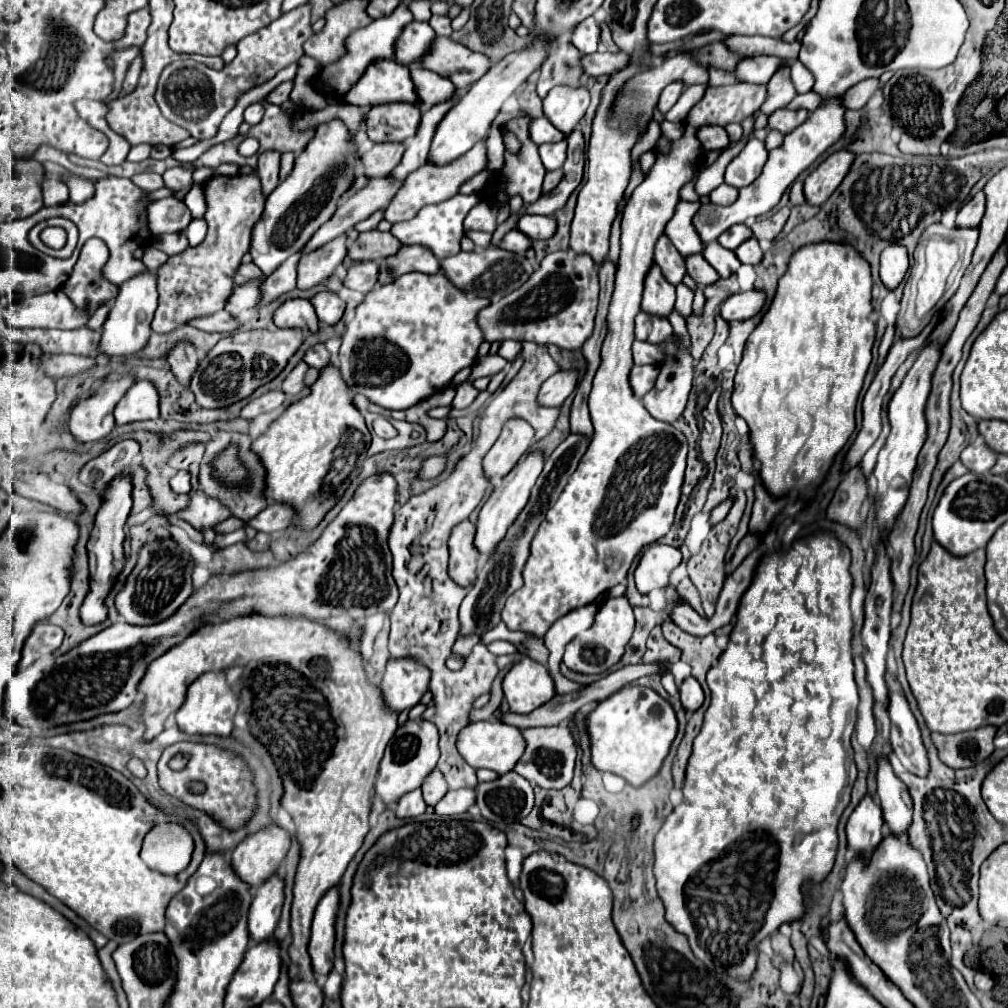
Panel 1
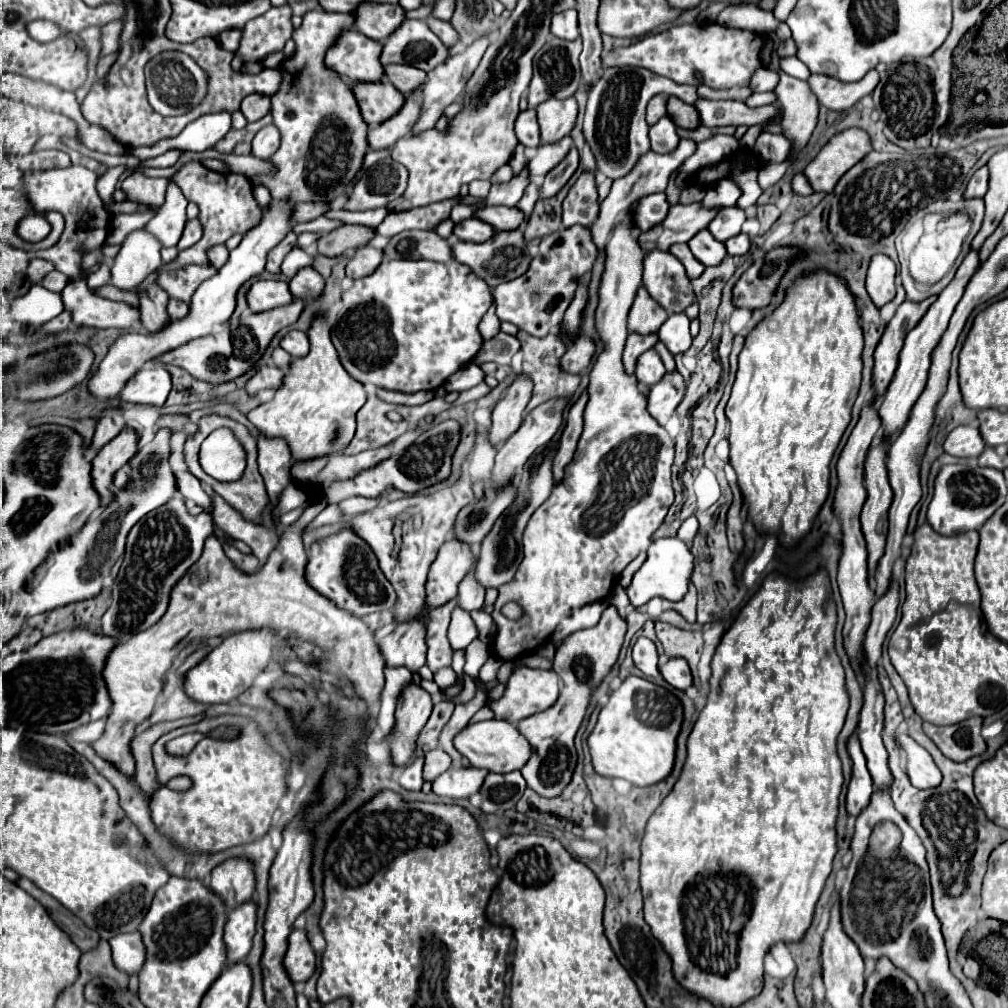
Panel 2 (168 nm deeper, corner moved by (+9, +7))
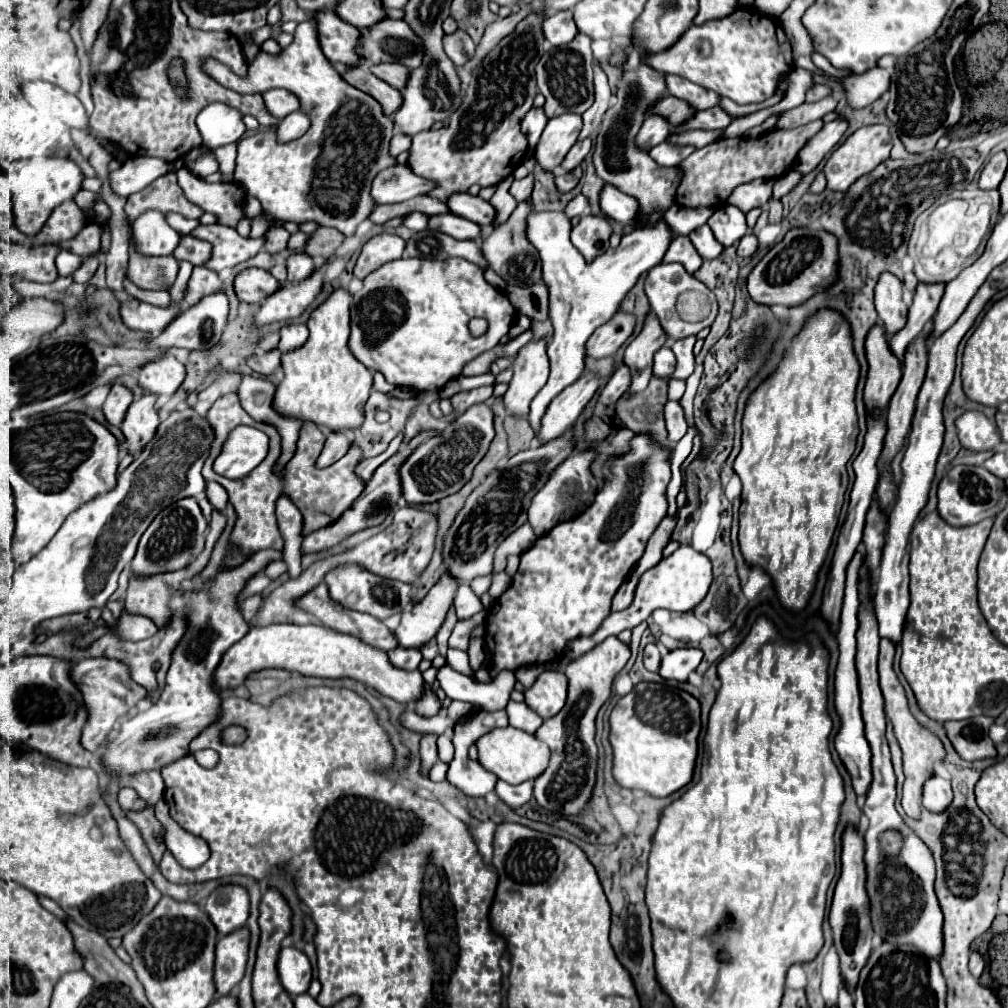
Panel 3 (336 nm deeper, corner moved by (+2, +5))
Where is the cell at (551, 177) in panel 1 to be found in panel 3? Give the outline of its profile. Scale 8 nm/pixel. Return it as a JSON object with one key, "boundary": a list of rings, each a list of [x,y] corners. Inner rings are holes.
{"boundary":[[[529,202],[517,204],[513,214],[509,216],[507,222],[497,226],[493,234],[481,244],[481,254],[487,260],[487,266],[493,268],[507,284],[519,284],[519,286],[529,286],[535,282],[541,282],[541,258],[535,250],[535,246],[525,240],[523,228],[525,228],[525,218],[533,212],[533,206]]]}

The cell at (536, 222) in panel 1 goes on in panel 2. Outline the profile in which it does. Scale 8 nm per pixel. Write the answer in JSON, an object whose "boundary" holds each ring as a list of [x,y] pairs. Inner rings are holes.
{"boundary":[[[482,206],[476,208],[474,216],[490,224],[494,230],[514,230],[522,222],[522,212],[508,206]]]}

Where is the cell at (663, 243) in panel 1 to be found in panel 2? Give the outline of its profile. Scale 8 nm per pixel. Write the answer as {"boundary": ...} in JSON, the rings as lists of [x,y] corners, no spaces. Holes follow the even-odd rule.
{"boundary":[[[648,252],[644,258],[642,286],[668,312],[686,312],[696,302],[686,270],[668,252]]]}

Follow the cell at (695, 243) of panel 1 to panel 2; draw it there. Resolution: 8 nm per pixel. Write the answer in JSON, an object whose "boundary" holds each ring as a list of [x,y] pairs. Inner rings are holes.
{"boundary":[[[650,194],[640,198],[634,206],[632,206],[632,220],[634,220],[634,228],[638,228],[640,232],[646,232],[646,228],[652,228],[654,224],[658,224],[658,220],[666,218],[668,212],[668,202],[666,202],[666,194]]]}

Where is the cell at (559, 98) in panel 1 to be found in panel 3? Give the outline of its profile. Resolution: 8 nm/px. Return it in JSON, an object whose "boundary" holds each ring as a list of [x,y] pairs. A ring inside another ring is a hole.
{"boundary":[[[561,114],[557,118],[551,118],[535,148],[537,162],[545,170],[553,170],[555,166],[559,166],[569,148],[577,142],[581,126],[583,122],[579,114]]]}

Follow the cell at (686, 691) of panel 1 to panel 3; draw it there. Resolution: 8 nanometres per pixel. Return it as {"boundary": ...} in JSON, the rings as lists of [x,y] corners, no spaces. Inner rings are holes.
{"boundary":[[[697,648],[673,650],[673,652],[669,652],[667,656],[663,656],[659,674],[661,674],[665,680],[687,682],[687,676],[699,666],[701,658],[703,658],[703,652],[697,650]]]}

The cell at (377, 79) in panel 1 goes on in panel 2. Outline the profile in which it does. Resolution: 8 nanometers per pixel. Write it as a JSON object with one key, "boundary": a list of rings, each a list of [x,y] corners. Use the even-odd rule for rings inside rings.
{"boundary":[[[344,30],[326,52],[326,66],[334,72],[348,76],[350,84],[380,82],[384,68],[378,60],[380,42],[370,40],[354,30]]]}

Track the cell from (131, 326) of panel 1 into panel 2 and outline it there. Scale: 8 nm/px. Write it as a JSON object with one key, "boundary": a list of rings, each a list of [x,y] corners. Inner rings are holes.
{"boundary":[[[140,228],[130,232],[114,258],[112,284],[118,288],[134,290],[150,272],[162,266],[160,250],[162,242],[148,230]]]}

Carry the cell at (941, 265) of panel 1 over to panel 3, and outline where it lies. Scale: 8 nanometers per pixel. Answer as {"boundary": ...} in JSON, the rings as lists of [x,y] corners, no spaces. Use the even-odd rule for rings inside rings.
{"boundary":[[[947,200],[945,204],[937,206],[935,212],[929,216],[929,226],[925,224],[915,230],[915,244],[911,244],[911,256],[915,258],[915,276],[919,282],[949,282],[957,278],[957,274],[967,268],[971,262],[977,260],[977,246],[989,230],[989,204],[973,206],[967,200]],[[923,262],[939,262],[943,266],[943,274],[931,274],[923,266]]]}

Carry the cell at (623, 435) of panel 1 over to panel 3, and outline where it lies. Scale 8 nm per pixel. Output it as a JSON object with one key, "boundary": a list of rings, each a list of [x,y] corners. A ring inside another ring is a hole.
{"boundary":[[[639,432],[631,438],[629,442],[629,452],[625,454],[617,454],[617,456],[609,456],[605,460],[605,466],[603,466],[603,486],[599,488],[597,492],[597,498],[593,500],[593,506],[589,506],[589,510],[585,510],[585,514],[579,514],[577,518],[571,518],[569,522],[561,522],[557,524],[553,530],[549,530],[549,534],[543,534],[541,538],[535,540],[535,544],[525,550],[521,554],[521,566],[517,570],[517,574],[513,576],[513,582],[511,586],[503,592],[503,596],[499,600],[495,600],[493,608],[489,610],[489,616],[487,616],[487,624],[485,624],[485,644],[487,644],[487,650],[489,650],[489,656],[491,656],[491,674],[495,676],[497,672],[501,670],[517,670],[521,666],[527,666],[527,664],[545,664],[545,662],[551,662],[551,660],[557,660],[561,658],[563,654],[563,648],[569,640],[573,638],[579,638],[579,636],[589,636],[593,634],[601,622],[611,614],[611,600],[617,592],[617,588],[625,582],[625,578],[629,576],[629,572],[635,568],[635,564],[639,562],[639,558],[643,556],[645,552],[645,546],[649,542],[649,538],[653,536],[653,532],[657,530],[657,526],[661,524],[661,520],[667,516],[667,484],[671,480],[671,470],[669,470],[669,462],[671,462],[671,454],[669,450],[665,450],[657,440],[653,440],[647,432]]]}

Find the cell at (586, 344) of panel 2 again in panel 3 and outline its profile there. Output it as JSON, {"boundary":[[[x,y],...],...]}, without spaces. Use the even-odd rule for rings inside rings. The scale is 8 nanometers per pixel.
{"boundary":[[[617,312],[609,322],[599,326],[587,340],[587,356],[591,358],[605,358],[613,356],[617,348],[631,336],[633,332],[633,316]]]}

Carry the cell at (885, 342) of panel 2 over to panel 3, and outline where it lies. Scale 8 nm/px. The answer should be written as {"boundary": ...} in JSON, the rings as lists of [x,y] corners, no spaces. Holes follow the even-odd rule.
{"boundary":[[[917,284],[913,304],[909,308],[907,324],[897,334],[893,334],[891,340],[889,340],[889,348],[893,350],[893,354],[897,354],[899,360],[903,360],[909,344],[933,320],[933,316],[937,312],[937,306],[941,302],[943,290],[945,290],[943,284]]]}

